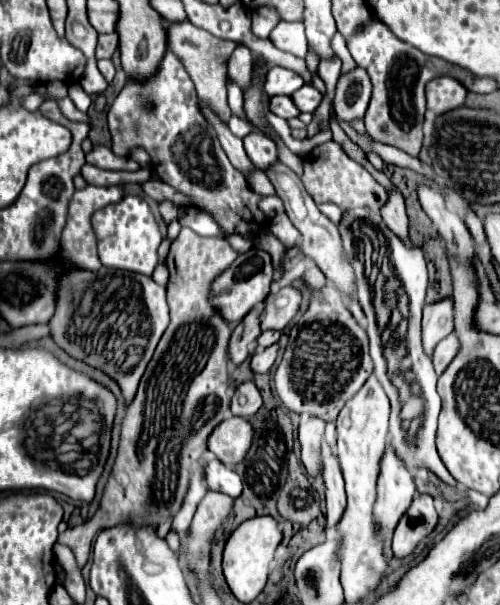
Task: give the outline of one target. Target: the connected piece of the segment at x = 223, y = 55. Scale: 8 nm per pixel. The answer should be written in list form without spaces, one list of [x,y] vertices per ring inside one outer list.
[[[184,20],[180,24],[168,24],[166,30],[166,44],[168,50],[178,56],[178,60],[182,60],[186,72],[190,74],[192,82],[196,84],[196,92],[202,100],[206,100],[212,110],[216,110],[216,114],[228,122],[228,118],[232,116],[232,112],[227,102],[227,86],[226,86],[226,70],[224,70],[224,60],[234,52],[234,48],[240,42],[228,42],[228,40],[220,40],[216,36],[212,36],[210,32],[194,26],[192,22]]]

